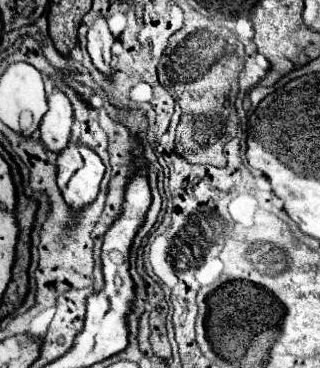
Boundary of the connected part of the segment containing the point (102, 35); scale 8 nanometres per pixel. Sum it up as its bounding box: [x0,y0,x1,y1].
[88,16,114,74]

